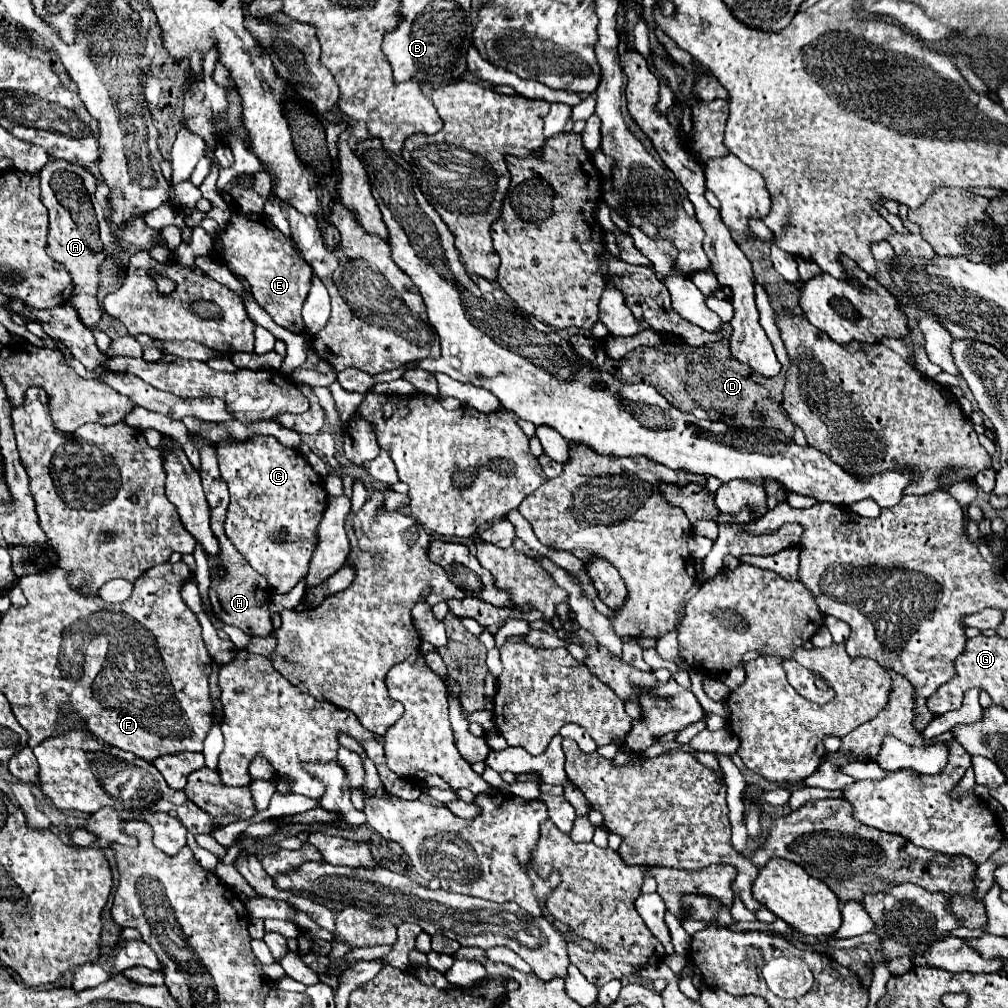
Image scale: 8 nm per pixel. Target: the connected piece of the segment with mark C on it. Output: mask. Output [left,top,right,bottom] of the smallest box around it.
[215,435,327,593]

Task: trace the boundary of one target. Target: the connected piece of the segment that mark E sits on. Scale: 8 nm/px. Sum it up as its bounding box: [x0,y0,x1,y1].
[209,213,313,335]

